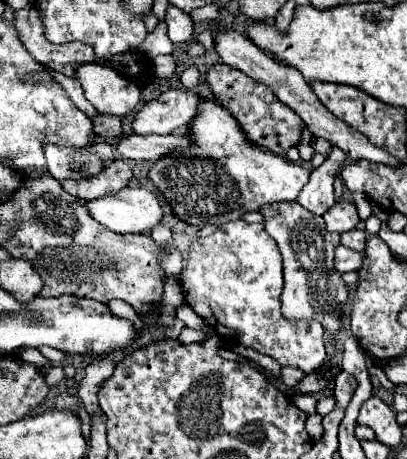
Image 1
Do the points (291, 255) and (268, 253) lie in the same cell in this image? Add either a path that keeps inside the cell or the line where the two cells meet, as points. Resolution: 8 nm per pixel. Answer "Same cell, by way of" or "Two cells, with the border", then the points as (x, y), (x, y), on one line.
Two cells, with the border (263, 223), (266, 232), (276, 241), (278, 250), (282, 255), (284, 279), (284, 289), (281, 295), (282, 316), (289, 321), (319, 321), (323, 329)

